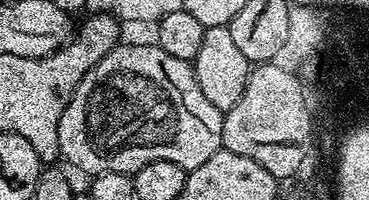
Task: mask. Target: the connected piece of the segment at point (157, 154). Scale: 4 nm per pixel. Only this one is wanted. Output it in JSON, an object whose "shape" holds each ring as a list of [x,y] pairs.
{"shape":[[[124,42],[110,50],[110,54],[94,66],[94,70],[84,75],[78,90],[74,90],[74,98],[70,98],[70,106],[66,106],[62,122],[58,122],[58,146],[63,159],[68,159],[74,167],[81,168],[87,174],[135,174],[142,165],[155,160],[174,162],[185,170],[191,170],[202,166],[210,154],[221,151],[223,121],[224,113],[206,98],[206,94],[202,94],[196,69],[189,61],[173,58],[152,42]]]}

